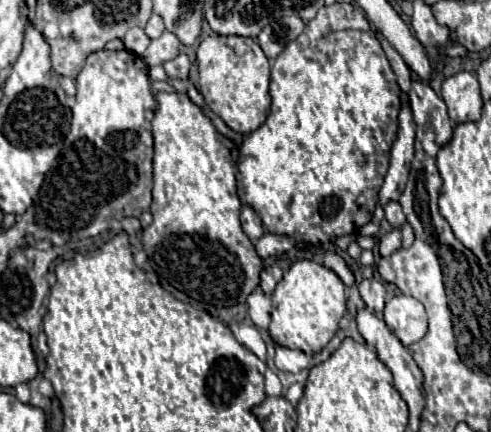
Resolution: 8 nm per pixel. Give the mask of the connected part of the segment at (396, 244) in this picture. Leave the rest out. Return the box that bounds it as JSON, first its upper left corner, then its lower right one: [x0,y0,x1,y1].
[381,229,401,257]

